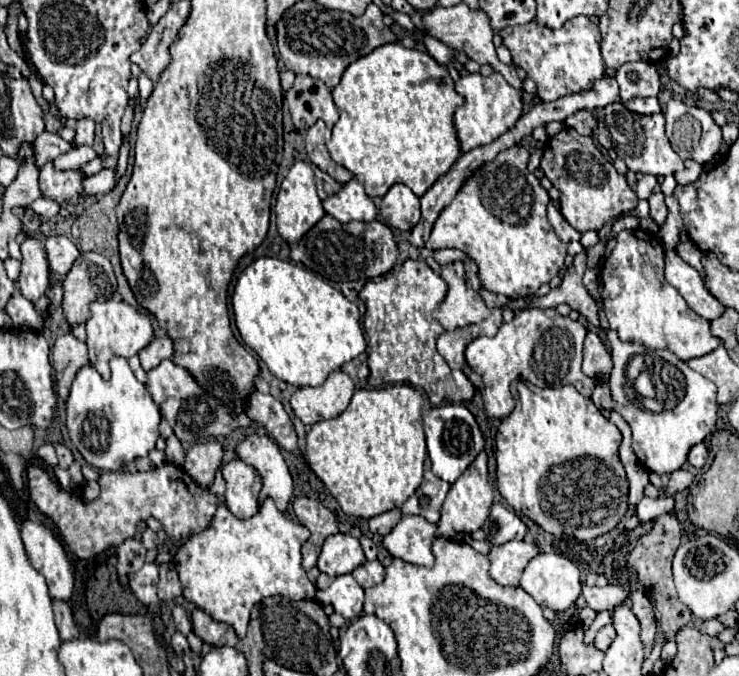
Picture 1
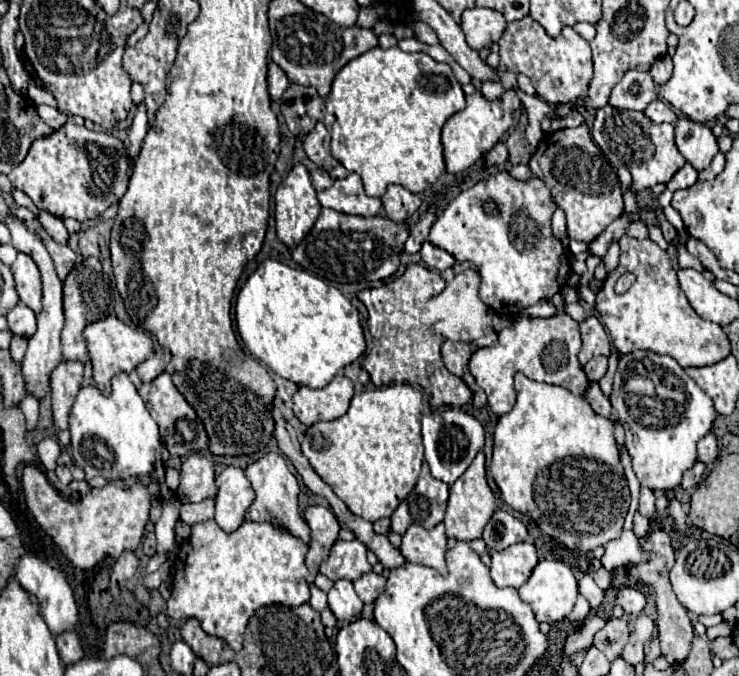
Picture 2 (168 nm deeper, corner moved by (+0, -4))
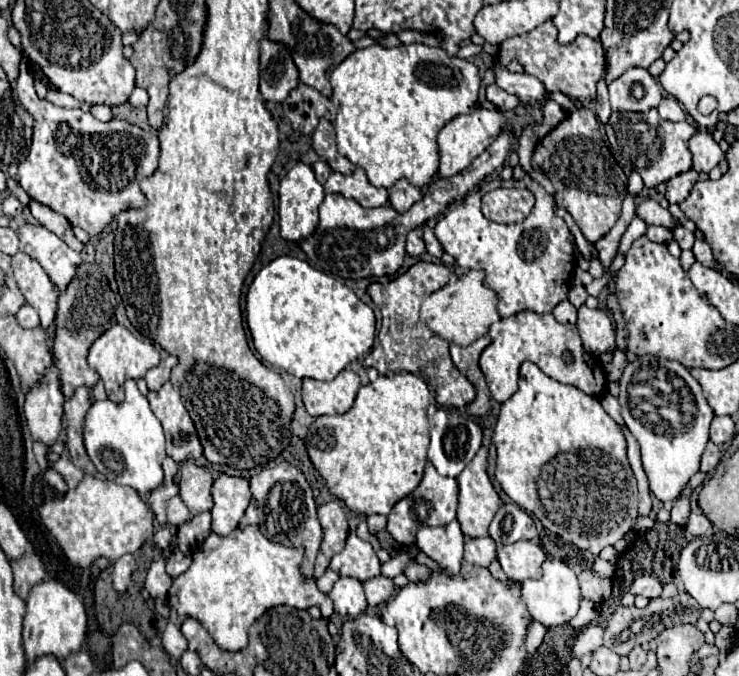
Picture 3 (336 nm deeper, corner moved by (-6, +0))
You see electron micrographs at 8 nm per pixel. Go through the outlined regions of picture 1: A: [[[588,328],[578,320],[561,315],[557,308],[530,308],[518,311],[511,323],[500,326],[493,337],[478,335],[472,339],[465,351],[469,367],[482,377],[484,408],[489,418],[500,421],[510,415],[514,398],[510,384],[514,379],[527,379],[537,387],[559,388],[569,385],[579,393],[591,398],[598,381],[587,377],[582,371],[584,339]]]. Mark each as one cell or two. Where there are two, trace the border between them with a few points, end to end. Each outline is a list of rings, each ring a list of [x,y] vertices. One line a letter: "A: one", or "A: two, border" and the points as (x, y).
A: one

